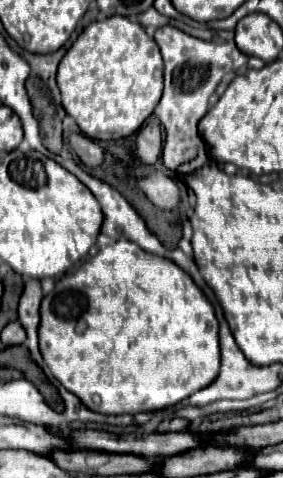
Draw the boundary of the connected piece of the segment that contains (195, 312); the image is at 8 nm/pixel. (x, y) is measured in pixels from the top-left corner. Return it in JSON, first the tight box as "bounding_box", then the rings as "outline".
{"bounding_box":[39,238,221,414],"outline":[[[121,238],[109,246],[99,248],[99,252],[95,256],[87,258],[85,264],[77,272],[57,280],[55,288],[47,296],[43,296],[41,324],[39,324],[39,350],[41,350],[45,364],[53,372],[53,376],[67,390],[71,390],[83,402],[83,406],[87,406],[89,410],[101,412],[101,414],[139,414],[139,412],[151,412],[151,410],[161,410],[161,408],[173,406],[179,400],[191,396],[193,392],[209,386],[215,380],[215,376],[219,374],[219,362],[221,362],[217,332],[219,332],[219,324],[217,324],[213,306],[205,298],[205,294],[195,286],[195,282],[189,278],[189,274],[185,274],[175,262],[155,256],[155,254],[149,254],[149,252],[143,252],[137,244]]]}

